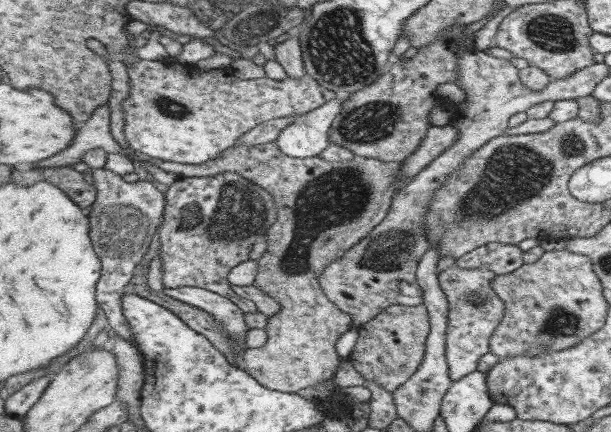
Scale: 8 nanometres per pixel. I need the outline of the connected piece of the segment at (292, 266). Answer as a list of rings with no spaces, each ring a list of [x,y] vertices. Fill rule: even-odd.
[[[96,39],[88,41],[92,45],[92,53],[100,54],[110,67],[110,73],[114,77],[114,97],[110,101],[111,107],[111,128],[114,137],[120,142],[120,147],[126,151],[124,154],[128,159],[136,162],[146,162],[164,171],[174,173],[177,177],[212,177],[224,172],[240,175],[252,180],[256,184],[267,189],[274,197],[278,210],[276,223],[266,233],[268,249],[264,256],[258,260],[259,269],[257,273],[256,287],[259,287],[266,294],[278,300],[281,310],[273,316],[269,316],[269,322],[264,330],[267,333],[266,343],[259,348],[250,348],[245,352],[245,367],[252,377],[255,377],[264,387],[282,391],[284,393],[295,393],[298,389],[313,387],[319,383],[333,379],[340,369],[339,351],[337,343],[339,339],[353,326],[353,317],[342,311],[338,305],[330,302],[323,286],[321,276],[327,267],[337,259],[340,259],[349,249],[355,247],[362,239],[369,236],[369,233],[389,214],[394,196],[398,191],[404,189],[409,181],[397,179],[397,173],[401,165],[397,163],[386,163],[383,160],[373,158],[362,158],[355,156],[346,162],[332,162],[331,160],[312,158],[290,157],[279,148],[276,141],[262,145],[235,145],[228,149],[218,159],[202,165],[180,164],[163,160],[151,159],[146,161],[138,158],[135,150],[129,147],[124,135],[125,113],[122,107],[123,101],[128,99],[130,88],[130,77],[128,68],[120,54],[108,55],[104,45]]]

